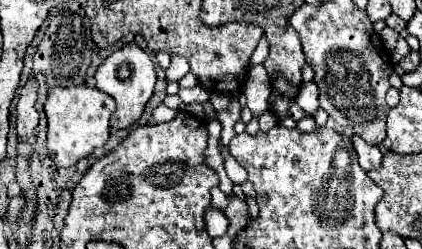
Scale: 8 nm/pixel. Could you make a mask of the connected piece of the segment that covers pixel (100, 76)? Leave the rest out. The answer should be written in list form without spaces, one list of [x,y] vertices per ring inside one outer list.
[[[129,43],[129,45],[123,45],[121,49],[117,49],[115,53],[111,53],[101,63],[101,67],[95,73],[95,81],[97,81],[97,89],[111,95],[117,103],[117,111],[111,117],[111,127],[129,129],[131,125],[137,123],[137,119],[145,111],[145,105],[153,95],[157,77],[155,77],[155,67],[153,67],[151,57],[135,43]]]

